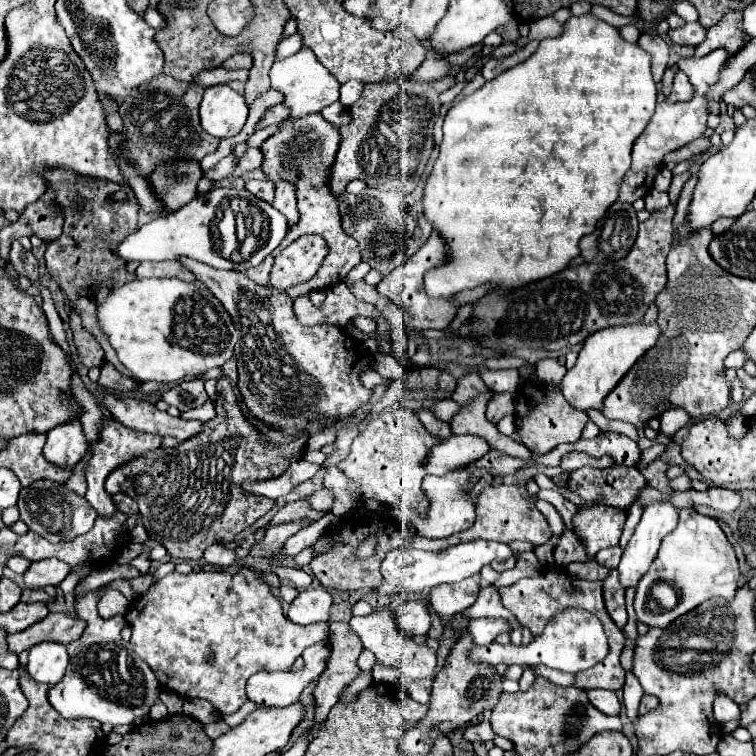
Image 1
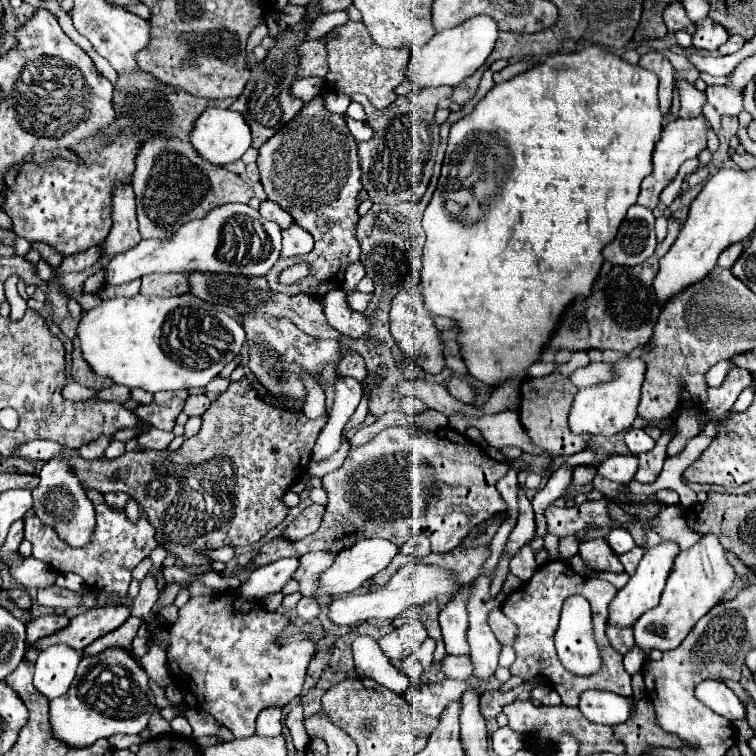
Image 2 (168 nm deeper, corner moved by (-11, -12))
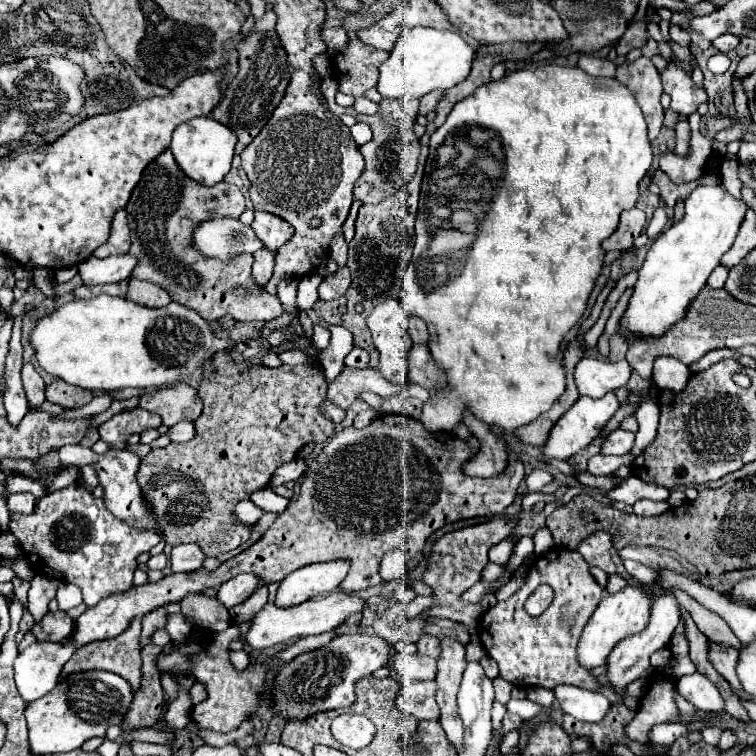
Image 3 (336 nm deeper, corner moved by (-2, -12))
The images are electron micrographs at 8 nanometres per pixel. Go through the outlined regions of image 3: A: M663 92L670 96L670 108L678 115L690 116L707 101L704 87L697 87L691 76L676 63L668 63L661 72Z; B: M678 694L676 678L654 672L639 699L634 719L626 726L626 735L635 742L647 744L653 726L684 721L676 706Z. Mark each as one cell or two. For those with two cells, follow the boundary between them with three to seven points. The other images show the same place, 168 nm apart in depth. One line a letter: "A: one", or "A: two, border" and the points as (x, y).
A: one
B: one

